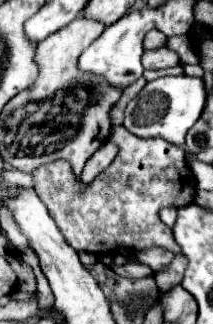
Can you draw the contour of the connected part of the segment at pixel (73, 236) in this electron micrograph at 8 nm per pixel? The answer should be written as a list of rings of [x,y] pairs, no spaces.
[[[112,126],[110,142],[118,144],[118,156],[114,162],[98,174],[90,184],[84,184],[72,170],[68,160],[54,160],[38,166],[32,172],[34,190],[38,198],[46,204],[50,216],[60,226],[64,238],[76,252],[90,252],[102,256],[116,256],[120,250],[146,250],[146,248],[164,248],[174,254],[180,254],[180,244],[174,238],[174,232],[164,226],[158,212],[166,206],[182,208],[194,202],[196,196],[196,178],[186,164],[186,156],[180,148],[168,144],[166,140],[140,140],[132,136],[122,126]]]

